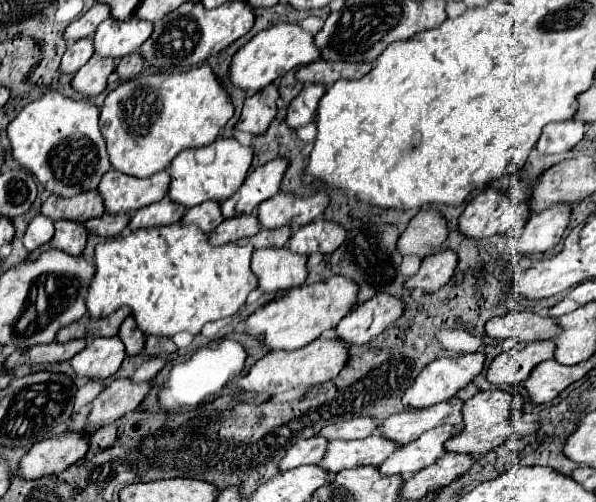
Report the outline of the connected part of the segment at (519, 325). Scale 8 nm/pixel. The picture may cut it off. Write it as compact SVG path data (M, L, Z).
M531 311L509 313L489 319L485 325L485 333L499 341L511 337L519 341L553 339L553 335L557 335L557 319L549 319L549 315L539 315Z

